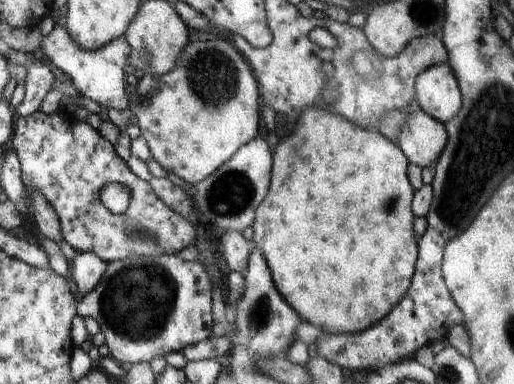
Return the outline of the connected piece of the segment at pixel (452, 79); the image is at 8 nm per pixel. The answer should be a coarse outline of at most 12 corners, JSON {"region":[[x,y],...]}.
{"region":[[448,63],[417,75],[416,104],[437,122],[462,107]]}

